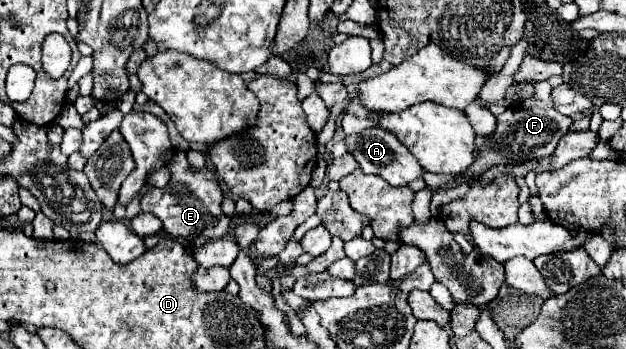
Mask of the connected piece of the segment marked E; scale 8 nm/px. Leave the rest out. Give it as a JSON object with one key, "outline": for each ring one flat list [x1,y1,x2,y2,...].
{"outline":[[176,151,174,157,168,163,170,169,170,181,166,187,162,189,148,189,142,199,140,199,140,207,144,213,152,213,162,221,164,231,168,231,168,235,176,237,176,239,198,239,202,237,202,241,212,241,212,239,220,239,224,237,224,229,222,229,222,221,220,217,224,215,220,203,224,199,224,193,220,189,220,183,216,179,216,175,208,167,194,171,186,159,184,151]]}

